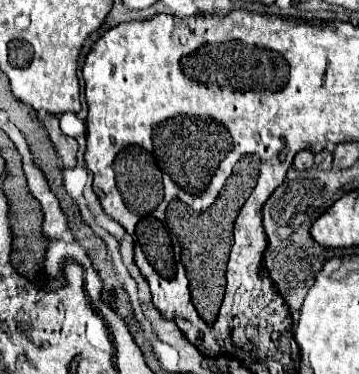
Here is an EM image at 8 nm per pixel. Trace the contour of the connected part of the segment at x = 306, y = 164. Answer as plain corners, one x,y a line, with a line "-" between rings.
300,151
294,157
294,167
296,169
310,169
314,165
314,153
312,151

